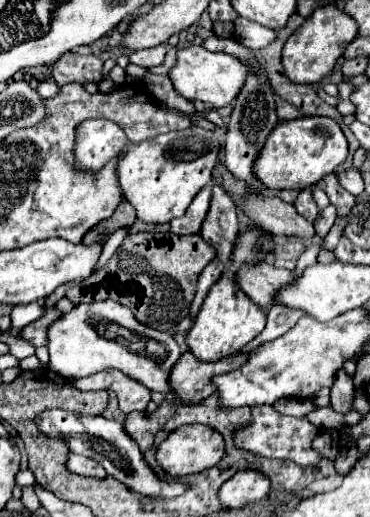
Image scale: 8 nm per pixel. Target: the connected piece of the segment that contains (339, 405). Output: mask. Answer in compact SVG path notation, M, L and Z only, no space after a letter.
M344 369L336 371L334 375L334 383L330 387L330 403L334 411L340 413L348 413L348 399L352 399L354 395L354 385L352 379L346 375Z

